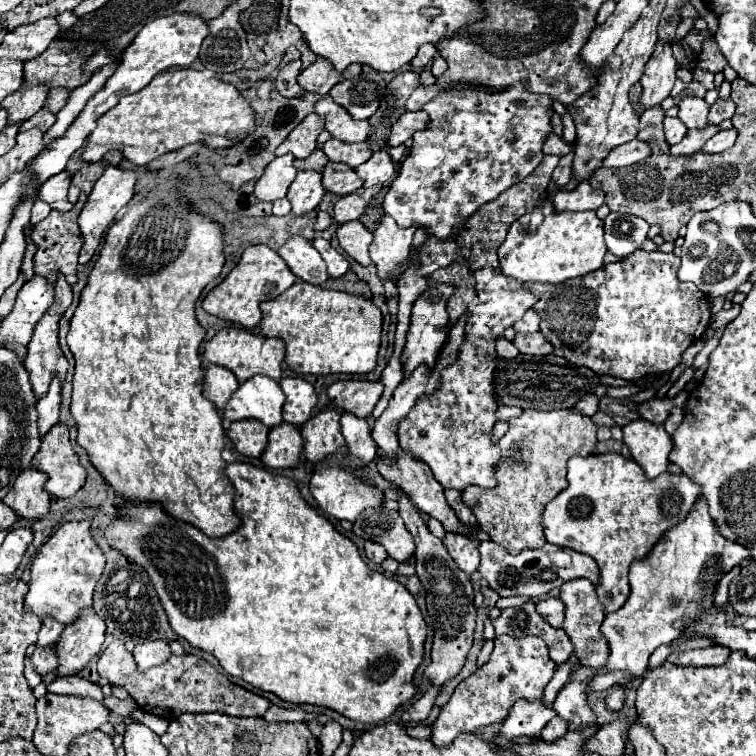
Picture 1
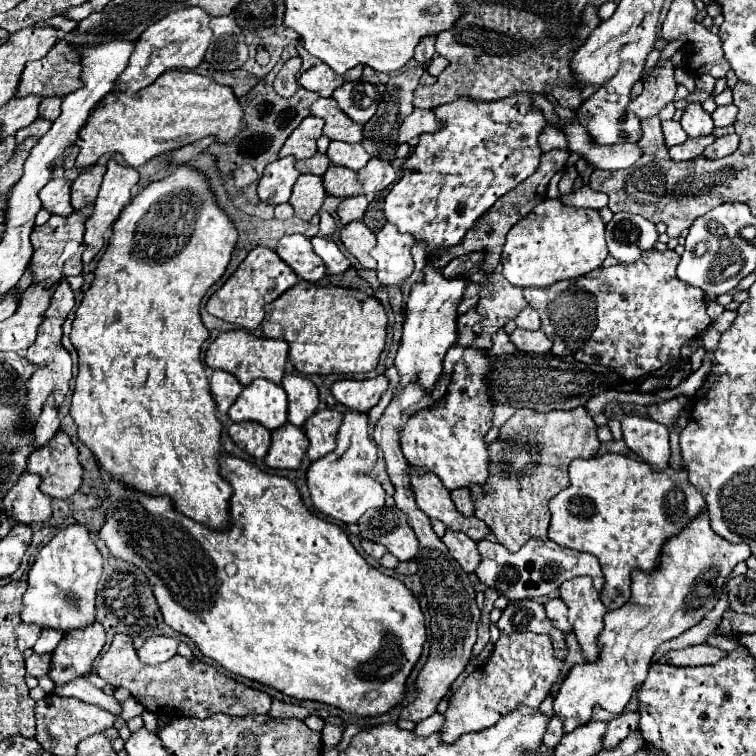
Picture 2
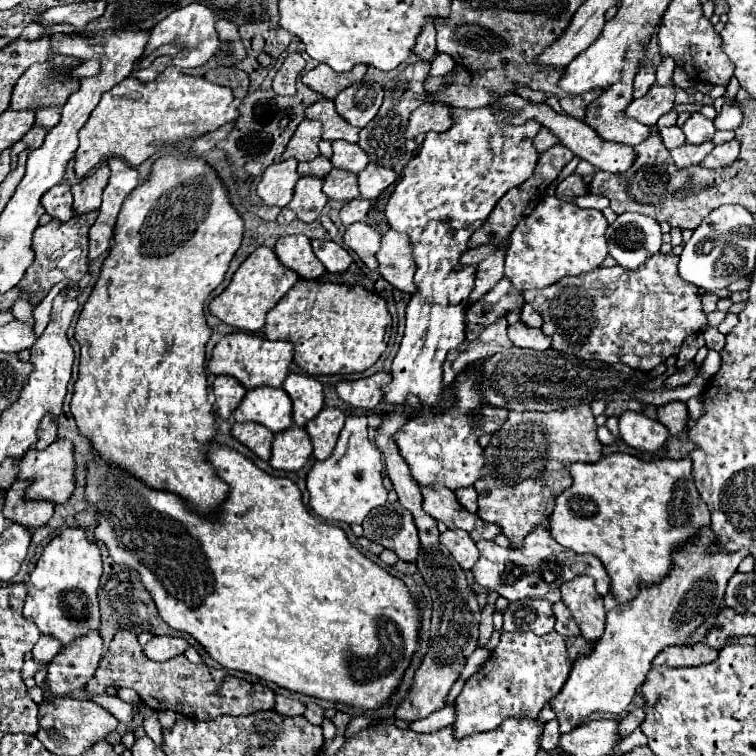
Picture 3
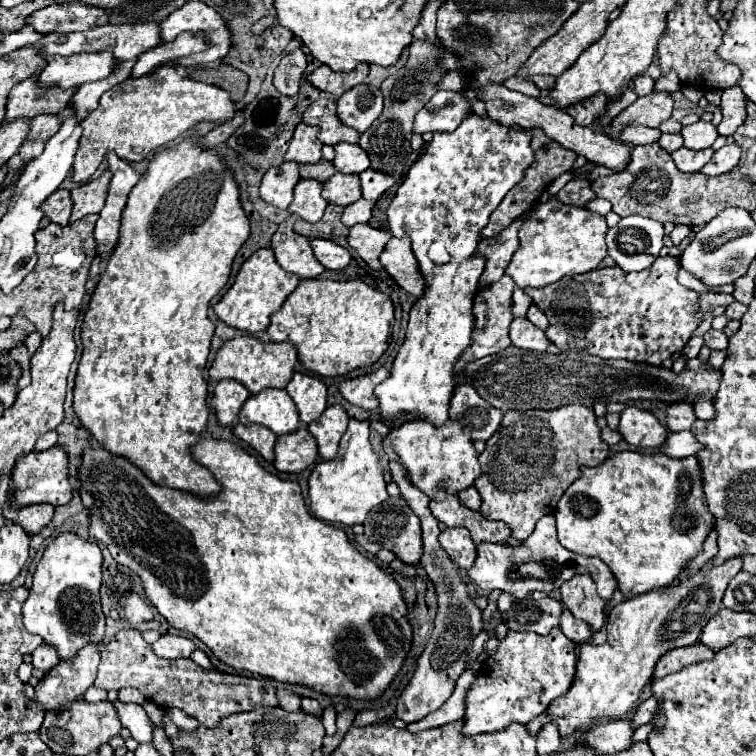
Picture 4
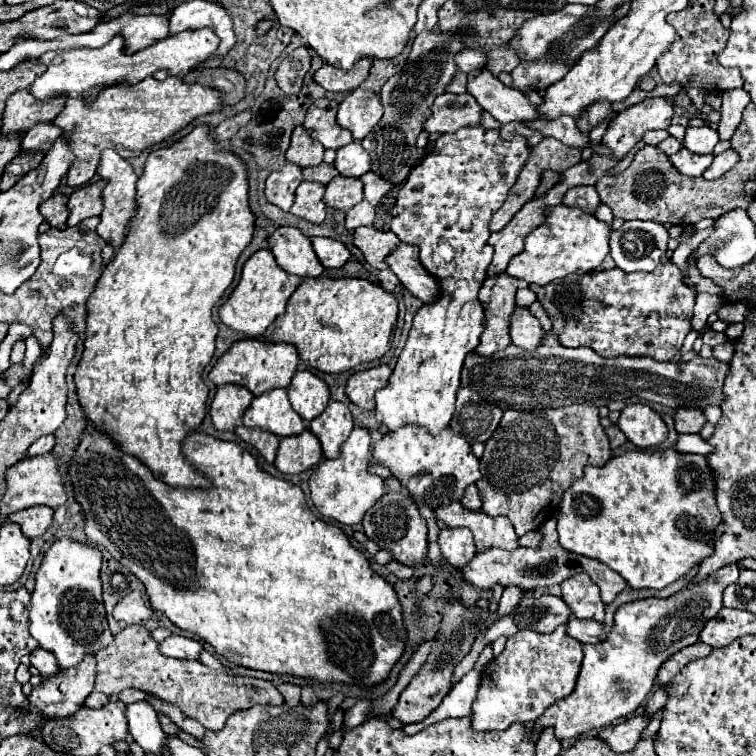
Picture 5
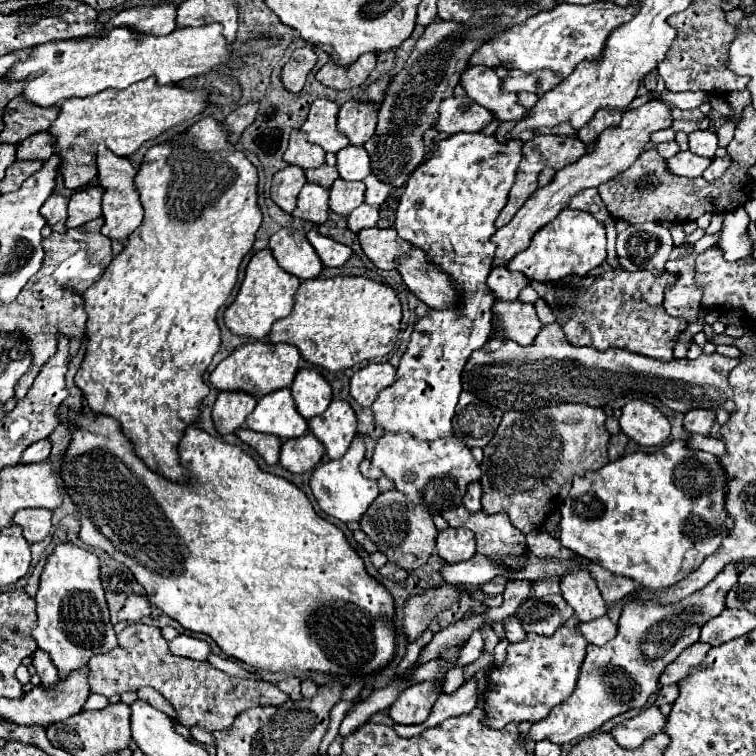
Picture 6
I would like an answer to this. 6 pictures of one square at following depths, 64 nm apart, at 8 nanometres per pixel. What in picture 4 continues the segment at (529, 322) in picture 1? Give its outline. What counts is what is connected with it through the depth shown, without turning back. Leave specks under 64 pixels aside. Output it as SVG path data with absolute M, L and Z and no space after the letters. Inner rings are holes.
M532 304L530 308L528 308L528 312L526 312L526 318L534 324L534 326L538 326L538 328L542 328L542 330L546 330L546 326L548 326L548 320L546 320L546 316L536 308L536 304Z

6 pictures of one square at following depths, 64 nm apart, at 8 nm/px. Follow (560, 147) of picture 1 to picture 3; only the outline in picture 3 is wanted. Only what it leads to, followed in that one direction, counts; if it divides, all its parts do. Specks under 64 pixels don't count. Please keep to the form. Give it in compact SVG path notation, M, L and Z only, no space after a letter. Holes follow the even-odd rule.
M540 128L540 132L536 134L536 140L534 140L534 144L536 144L536 150L540 150L540 152L546 152L548 148L552 148L552 146L556 146L556 144L560 144L560 140L548 130L548 128Z

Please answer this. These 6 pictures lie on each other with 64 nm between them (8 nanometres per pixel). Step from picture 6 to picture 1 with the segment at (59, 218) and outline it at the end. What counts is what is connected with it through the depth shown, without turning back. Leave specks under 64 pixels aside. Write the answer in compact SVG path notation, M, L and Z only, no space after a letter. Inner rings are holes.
M62 170L60 174L48 178L42 188L40 188L40 194L38 198L48 202L54 210L60 210L60 212L68 212L68 208L72 208L72 204L68 202L66 194L68 194L68 186L70 186L70 178L72 174L68 170Z

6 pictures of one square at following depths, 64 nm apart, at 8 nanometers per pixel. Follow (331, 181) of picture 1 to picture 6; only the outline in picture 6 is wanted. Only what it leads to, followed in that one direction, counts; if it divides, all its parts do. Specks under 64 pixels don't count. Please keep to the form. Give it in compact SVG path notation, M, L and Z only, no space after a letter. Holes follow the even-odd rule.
M334 180L330 188L330 200L328 206L336 214L348 214L352 212L358 204L364 202L364 184L362 182L348 182L348 180Z

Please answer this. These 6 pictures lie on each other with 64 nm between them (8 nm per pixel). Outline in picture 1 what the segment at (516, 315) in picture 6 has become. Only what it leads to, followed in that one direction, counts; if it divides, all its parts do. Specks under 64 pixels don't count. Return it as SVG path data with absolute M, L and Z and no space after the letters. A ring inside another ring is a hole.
M536 332L536 334L516 334L514 338L514 346L528 356L548 356L552 354L552 344L548 344L548 340Z

